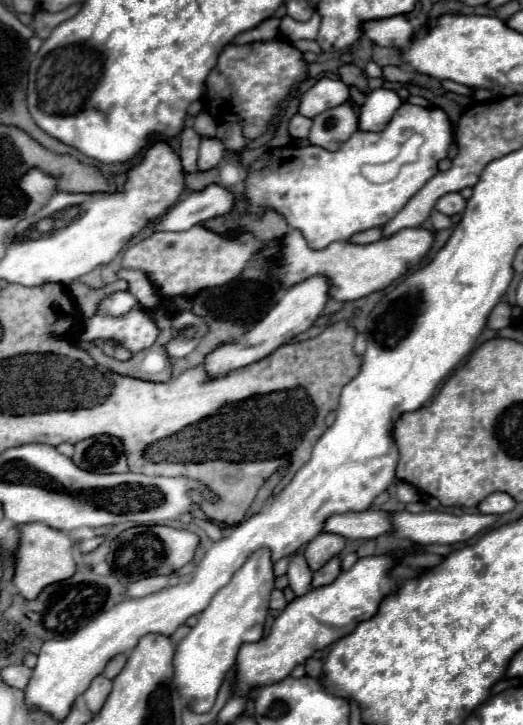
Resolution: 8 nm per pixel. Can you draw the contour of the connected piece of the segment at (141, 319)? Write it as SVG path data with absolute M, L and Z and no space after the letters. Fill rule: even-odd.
M136 307L124 317L94 315L84 321L80 333L82 341L108 339L108 337L116 337L116 341L124 341L124 345L128 345L132 353L138 353L156 341L158 329L142 307Z

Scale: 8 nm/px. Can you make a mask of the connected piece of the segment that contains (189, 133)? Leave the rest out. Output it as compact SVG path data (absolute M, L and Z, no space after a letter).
M184 129L180 135L180 161L186 173L196 173L196 157L198 157L200 137L194 129Z

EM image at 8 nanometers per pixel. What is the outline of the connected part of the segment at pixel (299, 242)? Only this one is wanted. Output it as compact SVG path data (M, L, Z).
M416 227L416 229L402 229L400 233L370 245L352 245L348 241L342 243L336 241L336 245L328 245L328 249L314 251L308 247L304 237L300 237L300 233L290 231L288 253L284 253L284 257L288 257L288 265L284 265L284 287L294 285L296 281L304 281L304 277L312 277L312 273L328 273L328 277L332 277L332 297L338 301L354 301L374 291L386 289L412 265L420 263L420 259L428 255L432 243L434 233Z

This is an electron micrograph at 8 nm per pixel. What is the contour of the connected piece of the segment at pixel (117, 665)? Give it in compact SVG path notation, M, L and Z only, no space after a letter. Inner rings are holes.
M116 655L108 665L106 665L106 669L104 669L104 675L108 677L108 679L114 679L122 669L124 669L124 665L126 665L126 661L128 661L128 657L126 655Z

